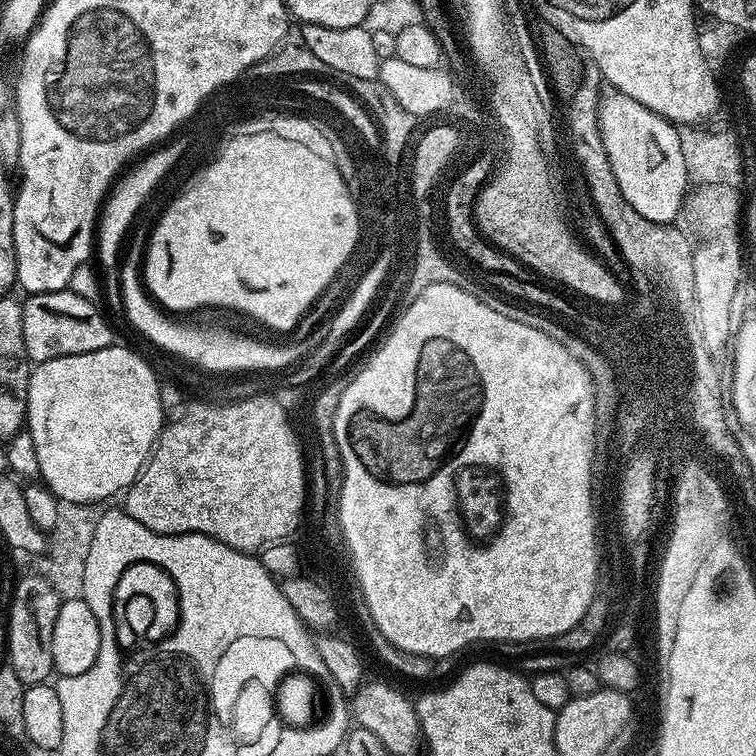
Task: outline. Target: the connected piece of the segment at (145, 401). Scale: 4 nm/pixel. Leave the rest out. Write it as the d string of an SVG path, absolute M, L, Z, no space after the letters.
M119 346L54 358L31 369L26 430L34 438L34 450L38 450L39 479L57 500L75 504L105 502L115 492L123 493L136 481L166 424L160 385L151 366L138 353Z

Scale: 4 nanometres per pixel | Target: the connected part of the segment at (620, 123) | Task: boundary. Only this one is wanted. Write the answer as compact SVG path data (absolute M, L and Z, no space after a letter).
M615 90L601 95L597 121L600 124L603 159L617 184L623 185L624 193L635 208L655 220L668 219L673 212L682 212L684 198L690 191L690 181L682 158L677 125L642 106L642 102L634 102L634 98Z

